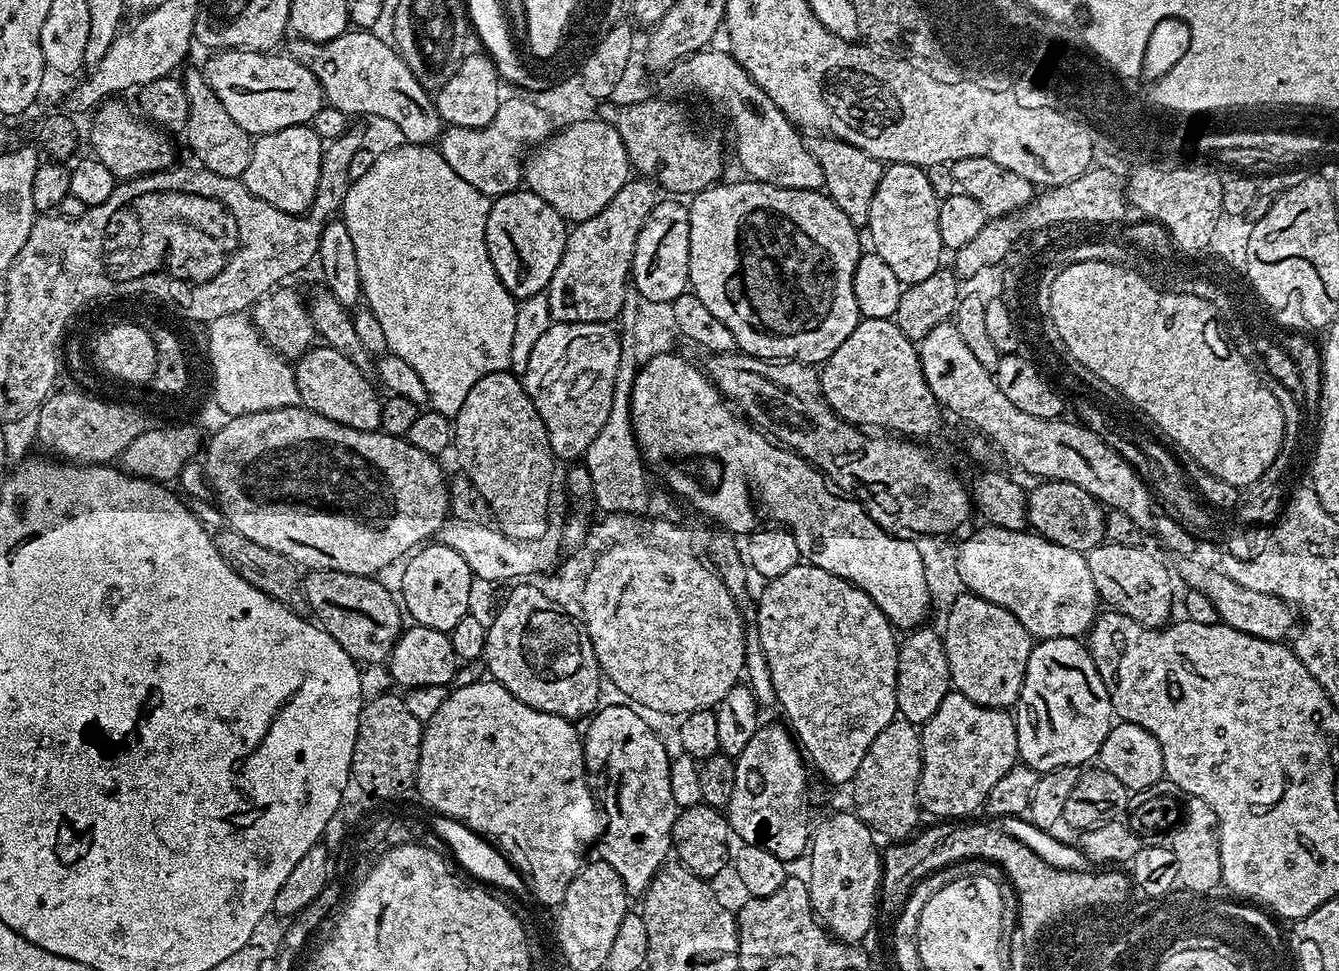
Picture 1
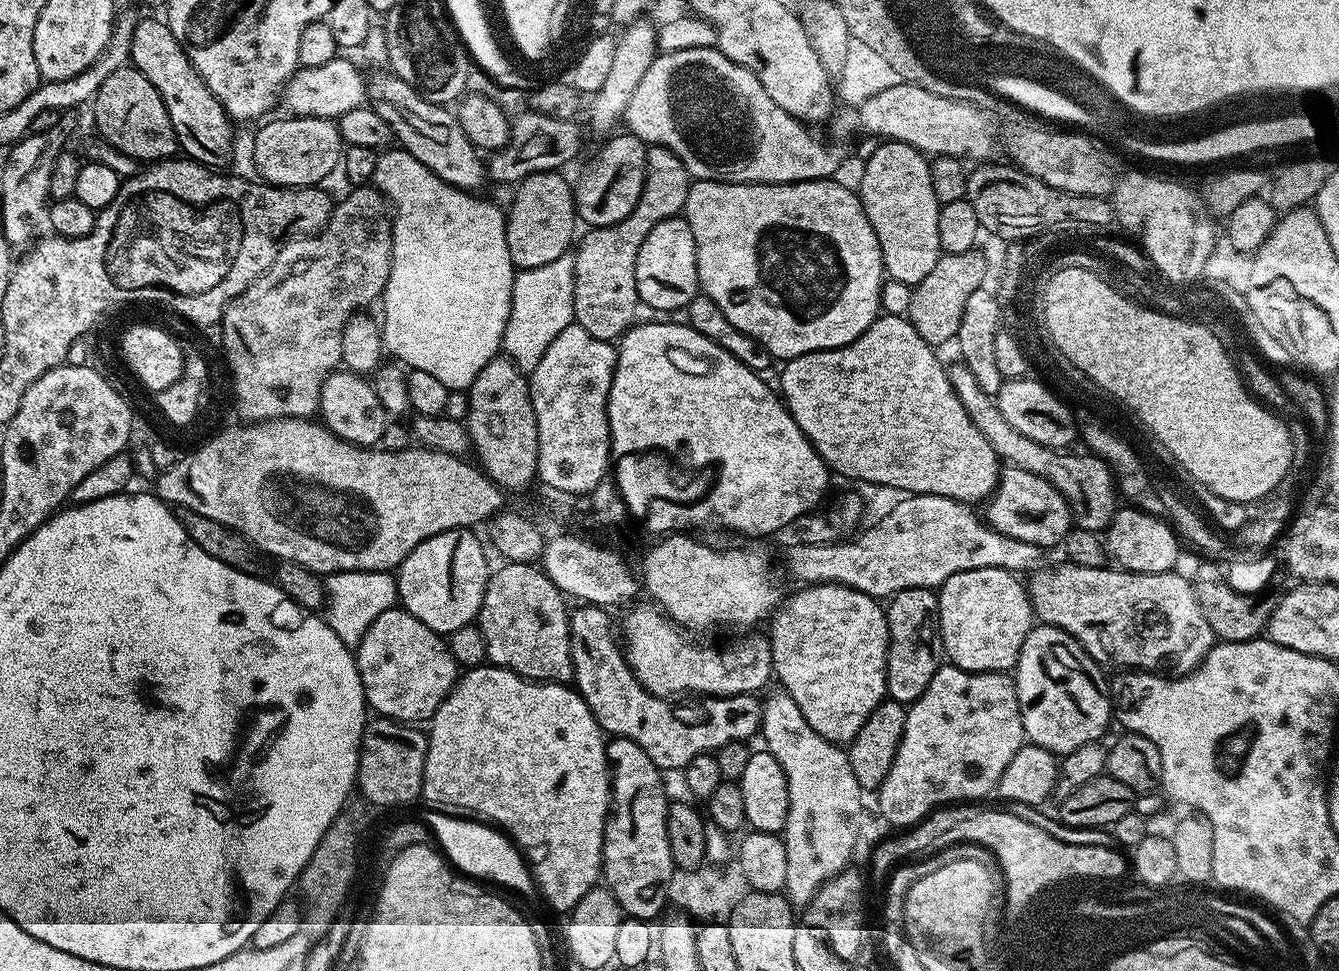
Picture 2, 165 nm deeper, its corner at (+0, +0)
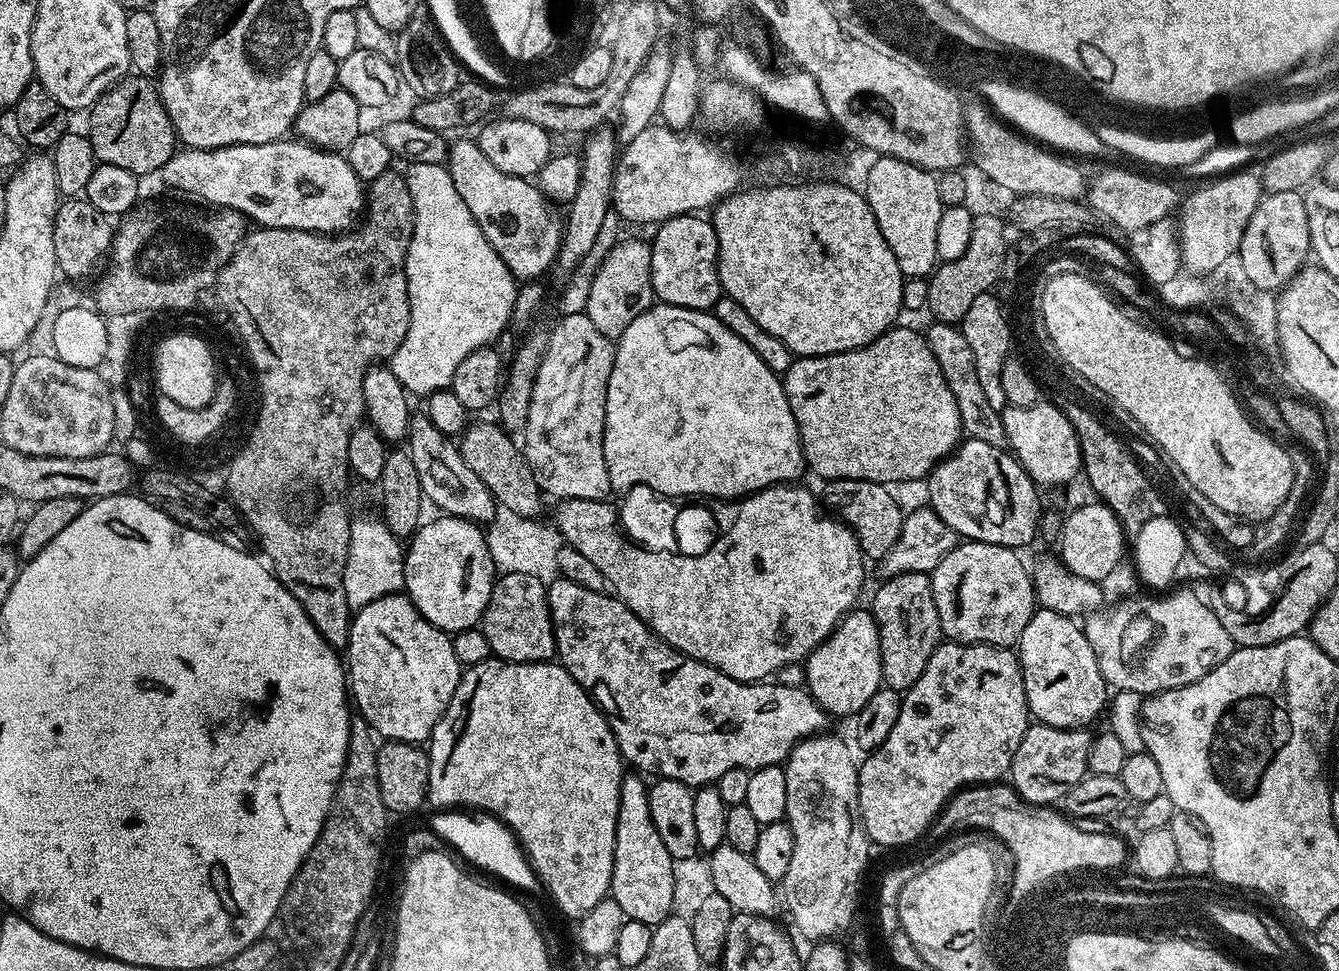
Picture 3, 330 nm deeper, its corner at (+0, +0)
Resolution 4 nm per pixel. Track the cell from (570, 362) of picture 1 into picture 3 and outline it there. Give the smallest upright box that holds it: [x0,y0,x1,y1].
[522,312,616,500]

